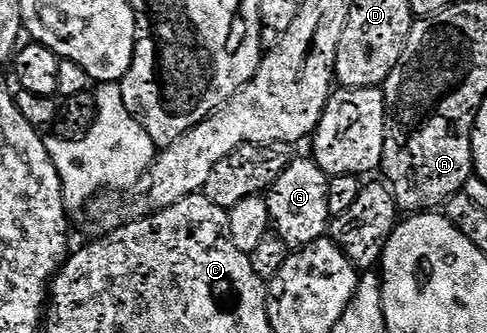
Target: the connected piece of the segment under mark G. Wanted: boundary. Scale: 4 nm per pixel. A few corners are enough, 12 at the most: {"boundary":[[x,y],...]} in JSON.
{"boundary":[[287,162],[265,192],[269,226],[299,249],[327,234],[328,175]]}

